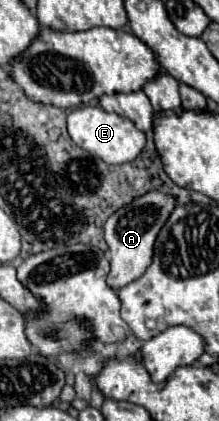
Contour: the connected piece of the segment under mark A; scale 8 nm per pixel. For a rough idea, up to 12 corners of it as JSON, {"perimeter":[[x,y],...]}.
{"perimeter":[[148,191],[104,225],[108,285],[152,265],[154,241],[178,199]]}

